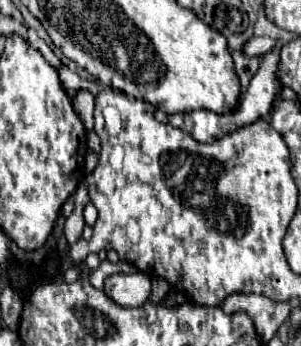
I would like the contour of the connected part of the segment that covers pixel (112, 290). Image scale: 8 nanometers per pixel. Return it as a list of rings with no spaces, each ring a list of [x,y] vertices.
[[[115,274],[105,280],[105,292],[121,306],[143,306],[151,294],[151,280],[145,274]]]

